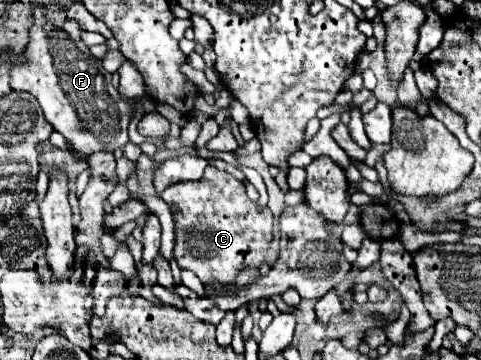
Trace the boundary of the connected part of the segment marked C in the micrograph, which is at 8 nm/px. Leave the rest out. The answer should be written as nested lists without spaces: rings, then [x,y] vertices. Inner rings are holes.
[[[207,166],[201,180],[173,184],[163,192],[161,198],[175,206],[173,258],[179,268],[195,272],[205,286],[233,286],[239,270],[245,266],[259,268],[267,262],[275,226],[273,214],[269,208],[261,208],[259,204],[251,202],[245,194],[243,182],[239,182],[233,174]],[[197,224],[203,224],[203,232],[185,234]]]

